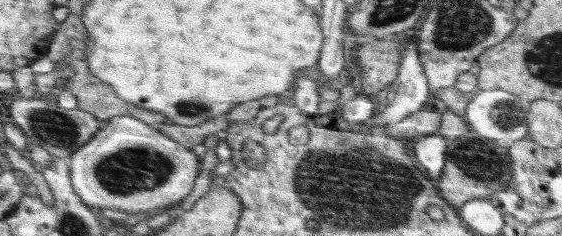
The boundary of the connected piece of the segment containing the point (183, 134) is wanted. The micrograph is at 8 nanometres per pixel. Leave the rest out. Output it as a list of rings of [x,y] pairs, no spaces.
[[[225,114],[194,127],[186,127],[185,125],[172,123],[170,123],[170,125],[164,125],[164,123],[162,123],[162,125],[158,125],[155,129],[163,132],[164,135],[171,136],[171,139],[183,144],[184,147],[196,147],[196,145],[203,143],[207,135],[224,131],[229,125],[227,114]]]

